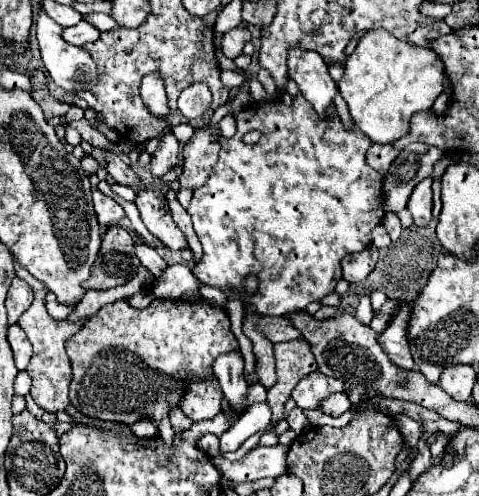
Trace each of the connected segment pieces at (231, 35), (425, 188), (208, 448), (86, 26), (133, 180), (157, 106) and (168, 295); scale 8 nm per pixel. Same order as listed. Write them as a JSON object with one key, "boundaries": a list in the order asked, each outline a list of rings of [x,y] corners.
{"boundaries":[[[[238,27],[238,29],[232,29],[228,33],[224,33],[222,37],[222,51],[226,57],[230,59],[236,59],[240,53],[242,53],[242,47],[252,39],[250,31],[246,27]]],[[[424,179],[420,187],[412,191],[412,197],[408,201],[408,211],[414,217],[416,227],[424,227],[432,221],[432,179]]],[[[204,435],[198,441],[198,447],[202,447],[202,451],[206,451],[208,455],[216,457],[218,455],[218,437],[216,435]]],[[[80,21],[78,25],[74,25],[70,29],[64,29],[64,41],[72,43],[72,45],[78,45],[78,47],[84,45],[84,43],[96,41],[98,37],[100,37],[100,31],[86,21]]],[[[104,151],[104,159],[106,159],[106,171],[120,183],[126,187],[140,187],[140,179],[138,175],[130,169],[130,165],[126,165],[118,155]]],[[[153,72],[152,75],[146,75],[142,79],[142,87],[140,87],[142,99],[146,103],[146,107],[150,107],[150,111],[158,117],[168,115],[168,99],[166,99],[166,91],[164,91],[164,82],[160,74]]],[[[180,263],[166,267],[152,285],[152,293],[160,299],[180,299],[186,291],[198,293],[198,279],[186,265]]]]}

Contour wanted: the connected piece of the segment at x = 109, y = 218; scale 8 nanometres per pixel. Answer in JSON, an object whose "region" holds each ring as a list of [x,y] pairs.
{"region":[[[94,189],[94,193],[92,193],[92,201],[94,201],[94,209],[96,209],[100,225],[118,223],[124,217],[122,207],[116,201],[112,201],[110,197],[106,197],[104,193],[100,193],[98,189]]]}

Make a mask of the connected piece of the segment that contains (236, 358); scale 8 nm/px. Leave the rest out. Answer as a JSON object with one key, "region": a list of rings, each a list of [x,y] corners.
{"region":[[[230,351],[228,355],[220,355],[220,359],[216,359],[214,363],[214,371],[226,399],[234,409],[240,411],[246,401],[246,389],[248,389],[242,375],[242,353]]]}

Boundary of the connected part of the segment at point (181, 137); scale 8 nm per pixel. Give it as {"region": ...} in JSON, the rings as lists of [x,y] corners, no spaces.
{"region":[[[184,123],[173,127],[172,131],[179,142],[187,143],[194,134],[195,129],[190,124]]]}

